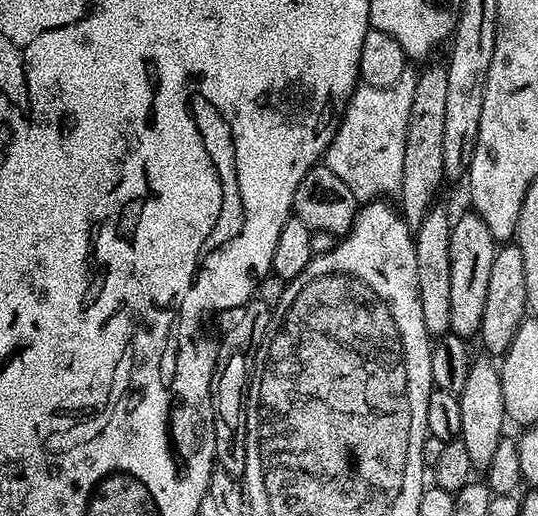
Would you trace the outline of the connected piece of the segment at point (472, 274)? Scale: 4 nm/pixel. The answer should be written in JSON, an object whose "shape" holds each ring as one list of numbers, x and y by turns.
{"shape":[[466,210,461,217,454,219,451,224,451,322,449,332,462,338,476,337,481,331,483,322,483,305,487,302,487,274,491,274,491,262,495,251,495,241,491,230,487,230,487,222,479,218,476,212]]}

